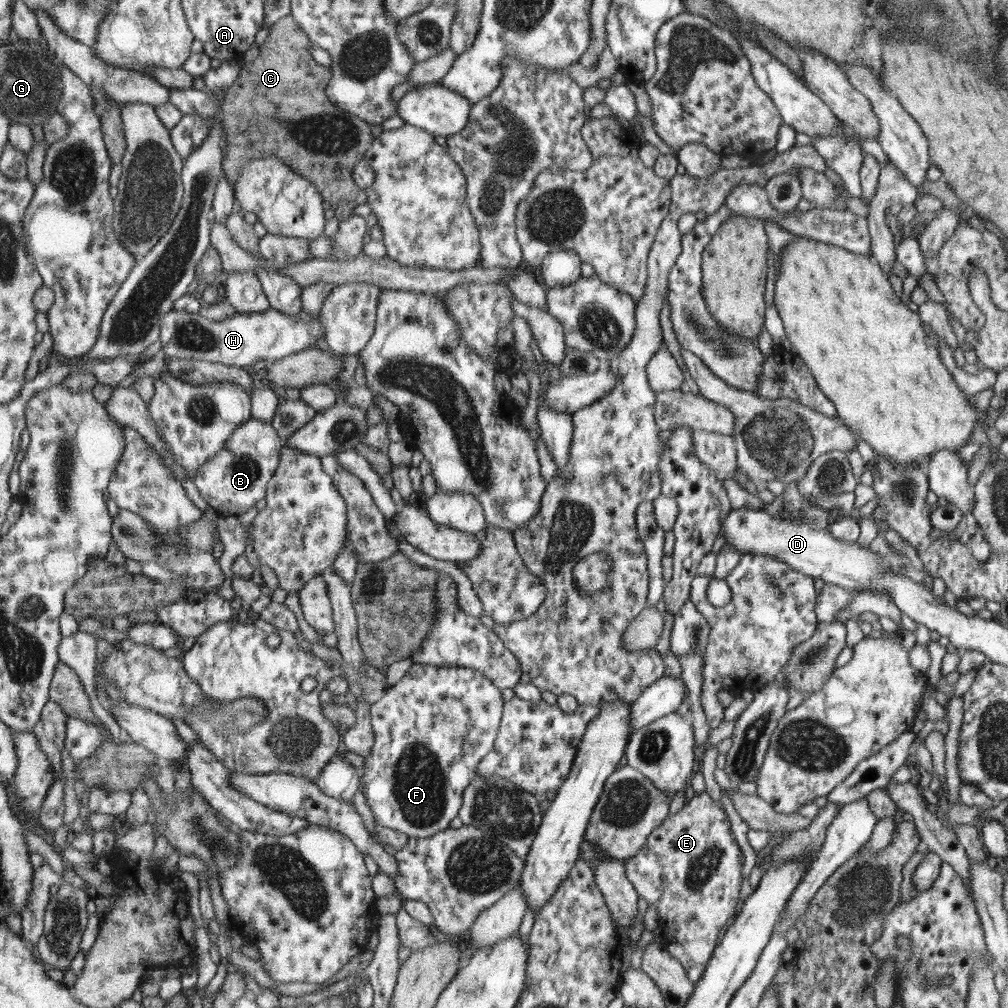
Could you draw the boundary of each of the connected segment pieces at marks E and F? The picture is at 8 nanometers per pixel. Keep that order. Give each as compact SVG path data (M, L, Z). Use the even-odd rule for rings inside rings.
M706 791L700 793L695 792L690 800L686 800L681 810L675 814L670 813L670 816L662 822L662 826L659 826L648 838L646 845L642 846L642 849L634 854L634 857L628 858L624 865L626 874L628 874L629 880L633 882L639 898L645 899L649 905L653 904L658 910L658 919L664 931L663 939L665 941L665 950L668 951L675 960L680 962L680 965L686 970L687 978L696 985L701 980L702 976L706 974L709 962L715 952L714 948L716 948L720 930L722 930L722 926L728 922L728 918L732 919L732 914L735 913L734 908L736 908L736 904L738 904L738 894L740 894L740 890L742 890L742 866L744 866L744 856L742 856L742 852L740 852L740 848L738 848L738 844L736 844L732 832L730 832L730 820L728 820L728 816L726 816L724 810L708 796Z
M414 663L404 677L396 684L390 686L384 696L375 704L370 706L370 724L374 734L374 744L370 757L366 757L363 767L359 769L359 782L362 784L362 794L366 798L366 804L370 806L375 824L404 832L408 837L428 838L450 826L453 818L458 816L464 790L472 782L472 778L477 774L477 766L481 764L482 758L493 749L497 740L497 732L501 726L501 718L504 716L504 699L498 686L479 670L472 670L463 666L433 666Z

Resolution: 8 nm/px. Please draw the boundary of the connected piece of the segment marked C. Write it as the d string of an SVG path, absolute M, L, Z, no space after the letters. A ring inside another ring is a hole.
M289 14L278 20L269 29L269 36L261 47L258 57L242 66L233 88L224 94L222 107L222 124L225 124L226 149L225 164L228 180L232 186L238 186L244 166L254 158L270 158L278 156L284 164L292 166L302 178L308 178L320 189L323 200L328 200L337 207L338 220L346 220L354 216L353 210L369 201L366 189L354 183L354 166L360 163L369 146L374 142L375 131L367 122L350 114L346 110L334 106L325 91L328 89L332 70L314 60L310 46L314 42L301 29Z

